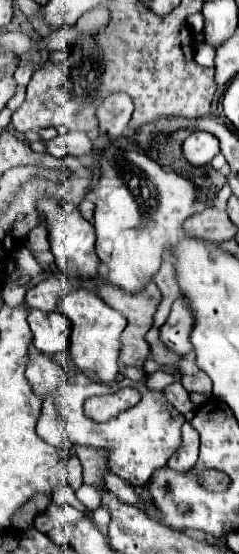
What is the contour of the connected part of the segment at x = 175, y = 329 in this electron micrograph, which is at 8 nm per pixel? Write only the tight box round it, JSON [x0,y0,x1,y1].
[160,300,192,356]

